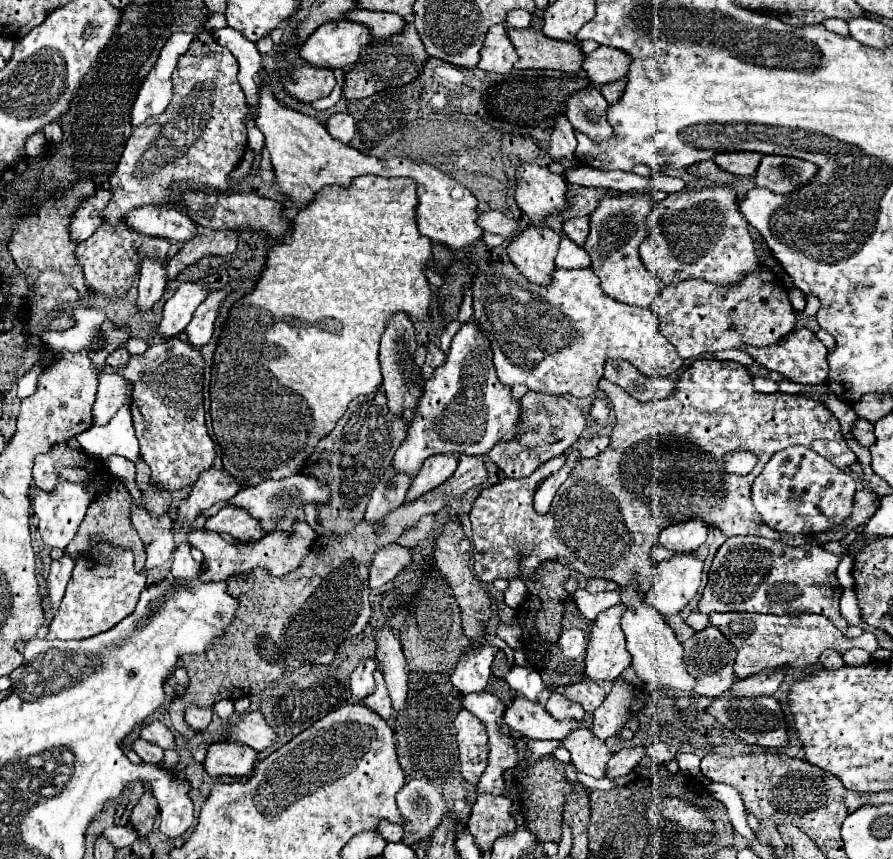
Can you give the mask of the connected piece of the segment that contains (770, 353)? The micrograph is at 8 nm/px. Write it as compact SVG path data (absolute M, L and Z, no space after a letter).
M800 328L794 330L792 334L788 334L786 338L782 338L782 342L770 346L770 348L748 348L748 354L760 362L762 366L776 370L780 374L784 374L788 380L798 382L798 384L826 384L828 380L828 350L824 348L824 344L816 338L816 334L808 328Z

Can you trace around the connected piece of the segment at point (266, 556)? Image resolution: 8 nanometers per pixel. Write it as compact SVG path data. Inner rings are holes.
M300 520L294 528L296 528L296 530L294 530L294 536L292 536L290 542L286 540L286 536L284 536L282 532L278 532L278 534L264 536L262 540L258 540L258 542L252 544L252 546L248 546L248 544L244 544L244 546L234 546L234 544L228 544L228 542L226 542L220 534L216 534L216 532L192 530L192 532L188 534L188 542L190 542L192 546L200 548L200 550L204 552L204 556L206 556L204 568L200 570L200 576L198 576L198 578L202 578L202 580L220 580L220 578L232 576L232 574L238 572L238 570L240 570L240 572L242 572L242 570L246 572L246 570L258 568L258 566L268 568L274 576L286 576L286 574L292 572L298 564L302 564L304 556L310 552L312 544L316 542L316 532L314 532L306 522Z

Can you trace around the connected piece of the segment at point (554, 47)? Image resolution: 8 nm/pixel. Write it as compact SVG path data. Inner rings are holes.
M508 28L508 36L518 54L514 68L550 68L570 74L578 74L582 70L584 54L576 42L558 42L534 28Z

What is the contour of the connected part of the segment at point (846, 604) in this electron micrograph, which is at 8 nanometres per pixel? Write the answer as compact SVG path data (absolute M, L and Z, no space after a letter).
M844 590L842 600L840 600L840 612L848 624L864 626L864 618L862 618L862 612L858 608L858 600L856 600L854 590Z

